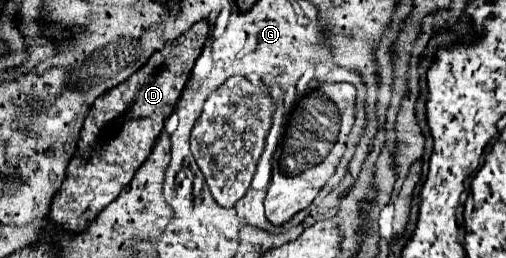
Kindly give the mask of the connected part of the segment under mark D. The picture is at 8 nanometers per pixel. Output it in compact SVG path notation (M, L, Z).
M206 21L196 23L190 31L168 43L164 51L152 55L136 75L128 77L124 83L106 91L92 103L88 119L84 121L84 131L80 133L78 151L70 161L66 181L52 201L52 221L70 231L80 231L132 181L134 173L150 157L152 147L164 129L164 121L172 115L208 33L210 27Z

